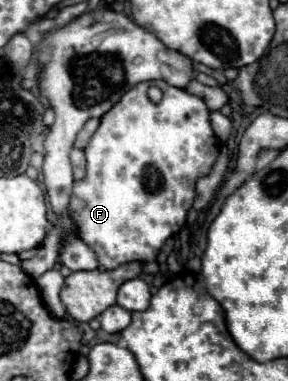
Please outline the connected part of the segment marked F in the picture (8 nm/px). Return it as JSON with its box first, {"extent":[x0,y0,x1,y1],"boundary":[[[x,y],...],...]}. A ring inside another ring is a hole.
{"extent":[69,80,219,270],"boundary":[[[163,80],[141,82],[123,94],[121,100],[101,116],[101,124],[85,148],[87,172],[83,180],[75,180],[69,204],[69,216],[79,230],[79,238],[95,252],[99,270],[113,270],[133,260],[153,262],[165,240],[179,234],[185,226],[185,216],[195,198],[195,180],[209,174],[217,154],[219,140],[209,124],[209,110],[199,96],[187,94]],[[151,86],[163,92],[159,104],[147,98]]]}

